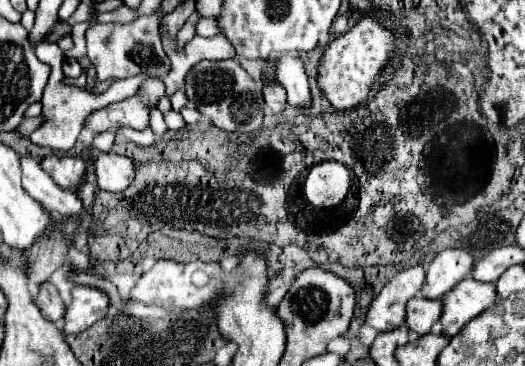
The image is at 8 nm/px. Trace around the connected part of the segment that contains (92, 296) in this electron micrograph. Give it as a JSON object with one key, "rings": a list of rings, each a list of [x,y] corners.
{"rings":[[[75,285],[73,301],[65,313],[65,331],[81,333],[109,313],[109,295],[103,289]]]}

